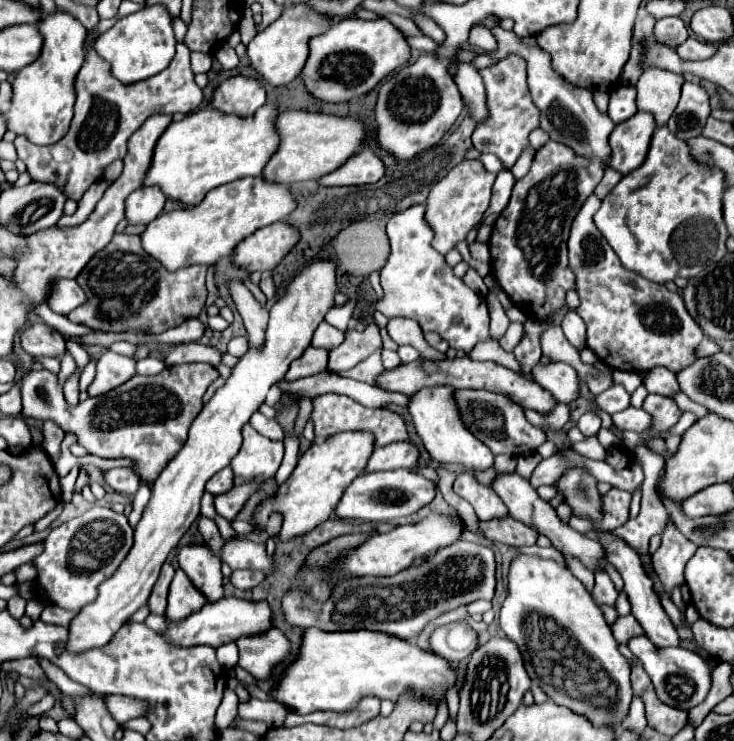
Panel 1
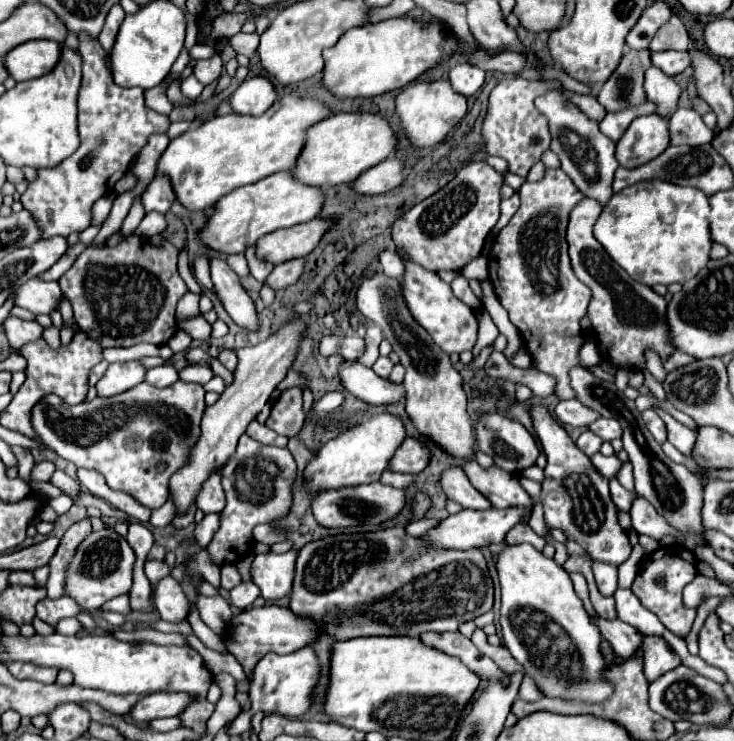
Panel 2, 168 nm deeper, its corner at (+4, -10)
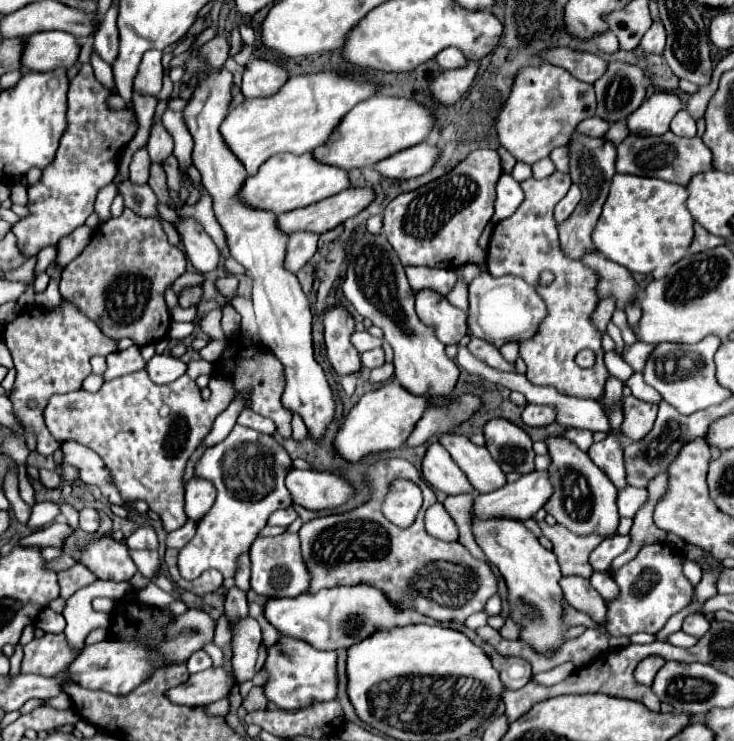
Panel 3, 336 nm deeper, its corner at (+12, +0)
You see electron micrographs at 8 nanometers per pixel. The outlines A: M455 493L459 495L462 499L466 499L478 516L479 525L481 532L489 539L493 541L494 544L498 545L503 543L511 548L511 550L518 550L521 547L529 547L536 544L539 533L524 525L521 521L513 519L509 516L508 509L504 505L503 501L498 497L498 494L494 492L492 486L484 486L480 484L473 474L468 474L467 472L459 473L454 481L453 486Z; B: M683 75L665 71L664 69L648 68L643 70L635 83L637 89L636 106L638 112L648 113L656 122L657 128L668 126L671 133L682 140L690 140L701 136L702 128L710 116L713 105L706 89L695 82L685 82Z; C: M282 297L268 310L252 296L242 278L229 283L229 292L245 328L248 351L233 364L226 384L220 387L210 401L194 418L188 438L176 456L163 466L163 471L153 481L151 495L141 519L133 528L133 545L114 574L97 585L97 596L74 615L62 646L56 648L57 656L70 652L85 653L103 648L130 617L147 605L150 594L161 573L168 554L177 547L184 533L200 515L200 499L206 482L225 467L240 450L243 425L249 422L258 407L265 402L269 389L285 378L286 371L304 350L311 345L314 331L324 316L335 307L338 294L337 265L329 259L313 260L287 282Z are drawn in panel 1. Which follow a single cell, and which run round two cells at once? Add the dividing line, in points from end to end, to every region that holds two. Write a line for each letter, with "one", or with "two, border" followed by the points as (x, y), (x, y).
A: two, border (508, 516), (493, 519), (479, 521)
B: two, border (684, 81), (680, 85), (679, 99), (667, 120), (667, 125)
C: two, border (269, 310), (263, 343), (257, 348), (249, 348)

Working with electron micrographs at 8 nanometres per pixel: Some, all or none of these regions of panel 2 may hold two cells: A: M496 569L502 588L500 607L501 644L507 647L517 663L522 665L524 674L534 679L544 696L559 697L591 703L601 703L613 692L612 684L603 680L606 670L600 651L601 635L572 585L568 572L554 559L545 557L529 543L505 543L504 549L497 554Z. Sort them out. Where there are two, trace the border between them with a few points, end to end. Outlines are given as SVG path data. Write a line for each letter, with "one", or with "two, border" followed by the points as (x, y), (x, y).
A: one

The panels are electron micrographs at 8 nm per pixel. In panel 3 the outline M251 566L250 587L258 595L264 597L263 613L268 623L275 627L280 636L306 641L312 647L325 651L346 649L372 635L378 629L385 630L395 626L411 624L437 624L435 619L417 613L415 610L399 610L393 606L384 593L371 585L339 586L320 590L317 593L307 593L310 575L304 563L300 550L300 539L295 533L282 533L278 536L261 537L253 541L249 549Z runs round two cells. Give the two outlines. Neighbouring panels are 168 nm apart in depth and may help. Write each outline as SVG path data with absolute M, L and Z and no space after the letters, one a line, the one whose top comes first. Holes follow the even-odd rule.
M295 533L261 537L253 541L249 549L251 566L250 587L258 595L267 598L292 598L307 592L310 575L300 550L300 539Z
M360 584L356 586L339 586L320 590L317 593L302 593L292 598L267 598L264 600L263 613L268 623L275 627L280 636L288 636L292 639L306 641L312 647L325 651L335 651L346 649L372 635L378 629L385 630L395 626L411 624L437 624L435 619L417 613L415 610L399 610L393 606L393 602L388 600L384 593L371 585Z

